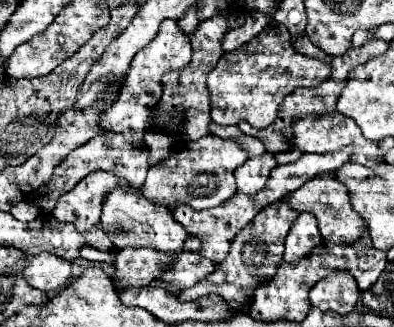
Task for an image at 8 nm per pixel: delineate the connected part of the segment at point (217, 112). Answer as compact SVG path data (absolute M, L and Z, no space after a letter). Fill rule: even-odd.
M279 25L275 29L265 27L257 37L243 43L239 49L223 53L217 67L209 73L207 87L209 87L209 95L211 95L211 119L219 125L237 125L239 121L247 121L253 127L263 129L275 121L279 103L289 93L293 93L297 87L317 87L323 81L327 81L329 75L331 75L331 67L327 63L305 57L291 47L291 37L287 35L285 25Z

